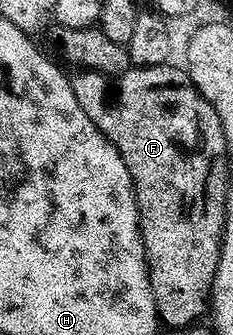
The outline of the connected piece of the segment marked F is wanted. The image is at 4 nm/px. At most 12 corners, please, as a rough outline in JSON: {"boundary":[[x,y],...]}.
{"boundary":[[171,65],[72,81],[134,180],[150,286],[186,265],[206,100]]}

